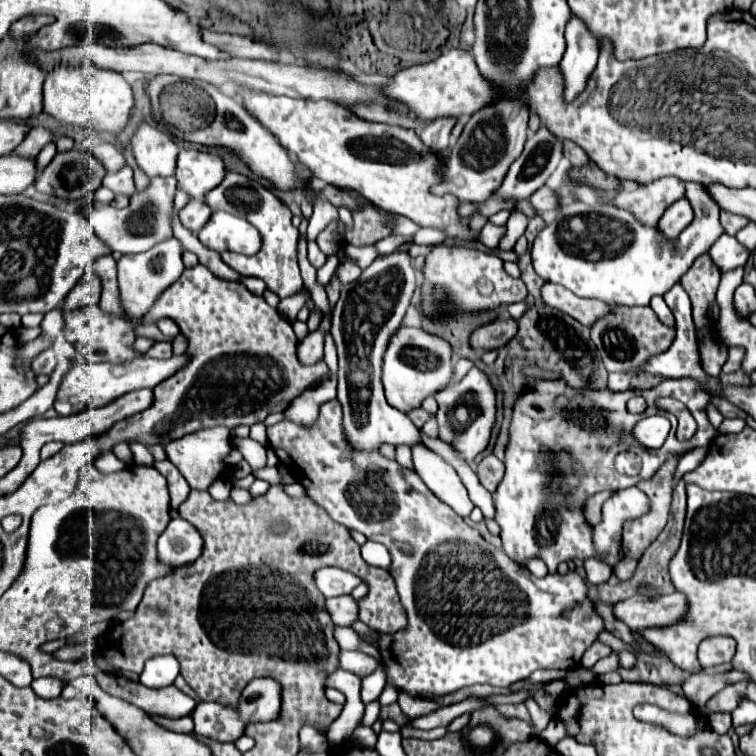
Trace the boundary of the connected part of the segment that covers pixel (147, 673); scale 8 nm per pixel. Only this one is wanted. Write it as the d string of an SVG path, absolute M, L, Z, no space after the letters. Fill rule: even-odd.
M159 655L145 663L141 673L141 683L147 687L167 687L173 685L175 677L179 675L179 663L171 655Z

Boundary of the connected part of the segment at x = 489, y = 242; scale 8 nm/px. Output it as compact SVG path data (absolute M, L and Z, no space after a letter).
M487 223L483 229L481 229L481 243L489 249L495 249L499 245L499 241L503 239L505 235L505 225L493 225L493 223Z

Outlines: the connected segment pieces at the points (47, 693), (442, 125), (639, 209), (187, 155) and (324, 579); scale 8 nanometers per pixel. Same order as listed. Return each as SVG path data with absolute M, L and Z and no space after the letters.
M39 677L31 683L33 691L43 697L43 699L51 699L51 697L59 697L61 689L65 687L65 681L57 679L57 677Z
M439 117L435 121L429 121L419 133L421 141L435 151L445 149L449 145L449 133L455 127L455 123L457 123L455 117Z
M663 177L659 181L639 185L639 189L627 189L615 195L613 203L619 209L633 213L641 225L655 225L665 209L685 197L685 185L677 177Z
M181 149L175 177L191 199L203 199L205 193L215 189L225 179L225 161L217 153Z
M325 567L325 569L319 569L315 573L315 583L317 583L317 589L325 597L339 597L339 595L349 595L363 581L349 571Z

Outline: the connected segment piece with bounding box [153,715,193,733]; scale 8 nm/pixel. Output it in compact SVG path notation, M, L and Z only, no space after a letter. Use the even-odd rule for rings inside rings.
M187 715L187 717L183 717L183 719L177 719L177 721L167 721L165 717L153 717L159 725L163 725L163 727L169 727L169 729L173 729L173 731L179 731L179 733L191 733L193 731L193 717L191 715Z

